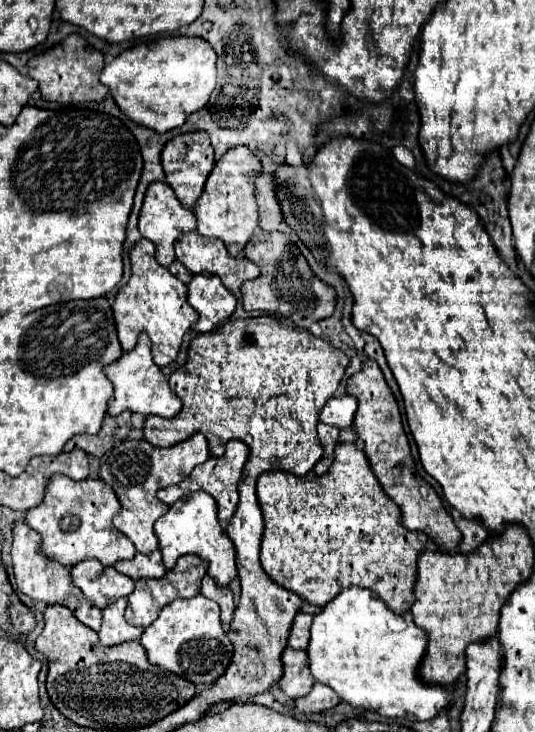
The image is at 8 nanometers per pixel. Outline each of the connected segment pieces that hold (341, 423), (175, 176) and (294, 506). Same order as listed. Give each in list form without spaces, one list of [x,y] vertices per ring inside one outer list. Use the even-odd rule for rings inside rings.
[[[351,395],[345,397],[333,397],[327,407],[321,409],[321,423],[337,427],[337,429],[353,429],[355,427],[355,411],[357,401]]]
[[[195,131],[195,133],[183,133],[173,137],[161,153],[161,163],[163,163],[163,171],[165,171],[165,181],[167,185],[175,191],[177,199],[181,201],[183,207],[191,209],[197,201],[197,197],[203,191],[203,185],[209,177],[209,173],[213,171],[215,159],[213,159],[213,147],[209,143],[209,135],[205,131]]]
[[[339,443],[335,447],[331,469],[323,477],[313,477],[311,481],[283,471],[263,473],[257,481],[257,499],[265,519],[261,565],[277,585],[319,607],[325,607],[345,587],[357,585],[375,591],[397,615],[411,609],[415,601],[413,587],[417,579],[417,557],[425,549],[429,537],[421,531],[407,531],[401,525],[399,507],[385,495],[365,453],[357,449],[355,443]]]

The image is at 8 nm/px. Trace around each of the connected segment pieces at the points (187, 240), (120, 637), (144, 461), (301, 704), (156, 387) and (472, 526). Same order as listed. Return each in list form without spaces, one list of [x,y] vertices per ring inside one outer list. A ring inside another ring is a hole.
[[[199,233],[183,235],[183,237],[175,243],[175,255],[177,255],[177,261],[183,263],[193,275],[199,275],[199,273],[205,273],[205,271],[211,273],[211,275],[217,275],[229,291],[241,291],[243,283],[247,283],[247,281],[259,277],[257,265],[251,263],[245,255],[231,257],[231,255],[227,253],[225,245],[223,245],[219,239],[205,239],[205,237],[201,237]]]
[[[121,597],[103,609],[103,625],[99,629],[99,639],[103,645],[119,645],[125,641],[137,641],[141,637],[143,627],[135,627],[125,621],[125,607],[127,599]]]
[[[201,433],[191,435],[179,445],[167,449],[153,447],[145,439],[141,441],[127,439],[117,443],[111,451],[107,451],[99,473],[101,479],[113,487],[115,495],[121,501],[121,513],[113,517],[113,525],[133,541],[139,553],[149,555],[159,547],[159,539],[153,531],[153,525],[161,515],[169,511],[169,505],[157,499],[157,491],[181,483],[197,465],[203,465],[207,459],[209,459],[209,447],[207,447],[207,439]]]
[[[315,683],[311,689],[311,695],[295,699],[295,707],[301,713],[323,713],[327,709],[333,709],[341,703],[341,699],[331,687],[323,683]]]
[[[147,333],[139,335],[137,347],[129,353],[123,353],[123,357],[111,365],[107,365],[105,375],[115,387],[113,397],[107,403],[107,413],[109,415],[119,415],[123,411],[131,413],[141,413],[145,417],[149,415],[159,415],[159,417],[175,417],[181,411],[181,399],[171,391],[167,377],[163,371],[153,363],[151,355],[151,341],[147,339]]]
[[[451,509],[451,517],[457,525],[457,529],[463,533],[463,539],[459,543],[459,551],[467,553],[477,549],[485,539],[487,539],[487,529],[479,519],[465,519],[463,515],[459,515],[455,509]]]

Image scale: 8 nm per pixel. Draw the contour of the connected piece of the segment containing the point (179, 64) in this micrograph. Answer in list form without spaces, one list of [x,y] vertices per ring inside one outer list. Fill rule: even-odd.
[[[163,37],[133,45],[101,71],[101,83],[113,93],[119,109],[135,123],[157,133],[181,127],[185,119],[203,109],[215,89],[215,49],[201,37]]]

